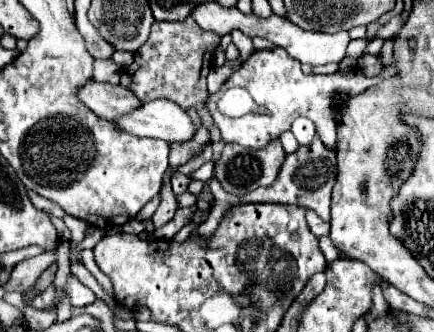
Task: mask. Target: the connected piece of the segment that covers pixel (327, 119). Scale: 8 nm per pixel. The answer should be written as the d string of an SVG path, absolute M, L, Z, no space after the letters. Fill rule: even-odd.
M282 47L266 49L266 51L254 51L252 57L248 61L244 61L238 71L232 73L232 77L222 85L222 89L216 95L208 97L208 111L214 119L214 123L220 127L224 143L238 143L242 147L262 149L270 141L280 139L280 135L284 131L290 131L290 125L294 123L296 117L308 117L308 119L314 121L316 135L322 139L322 143L328 149L334 149L334 143L336 143L334 97L338 97L338 87L340 87L340 93L344 91L346 95L352 97L352 95L358 95L358 93L366 91L368 87L378 85L384 79L396 77L396 73L398 73L398 69L394 65L386 65L386 67L382 67L382 71L376 77L366 77L360 67L352 67L346 73L336 71L332 75L306 75L306 73L302 73L300 63L296 59L292 59ZM228 87L248 89L248 93L252 95L256 105L264 105L268 109L266 115L250 113L250 115L244 115L244 117L238 117L238 119L222 115L216 107L216 103L220 99L220 93L226 91Z

